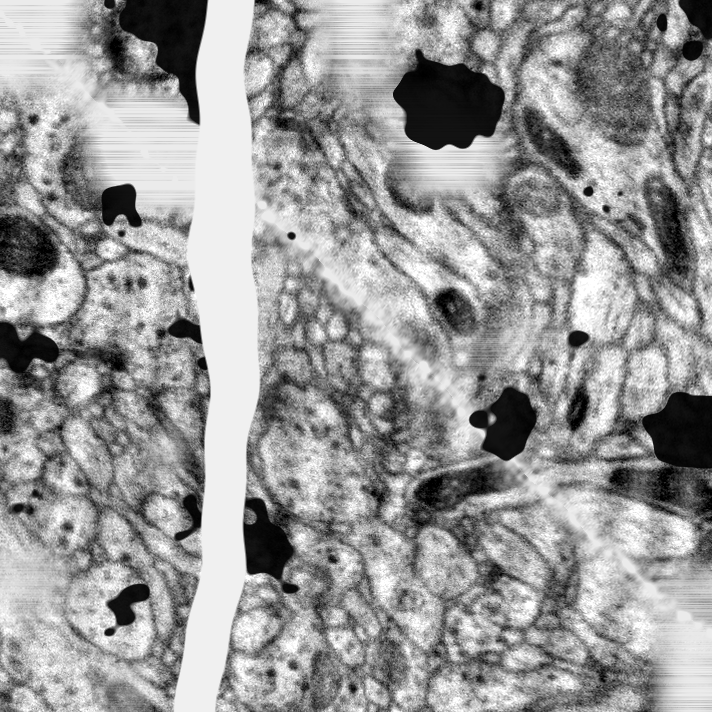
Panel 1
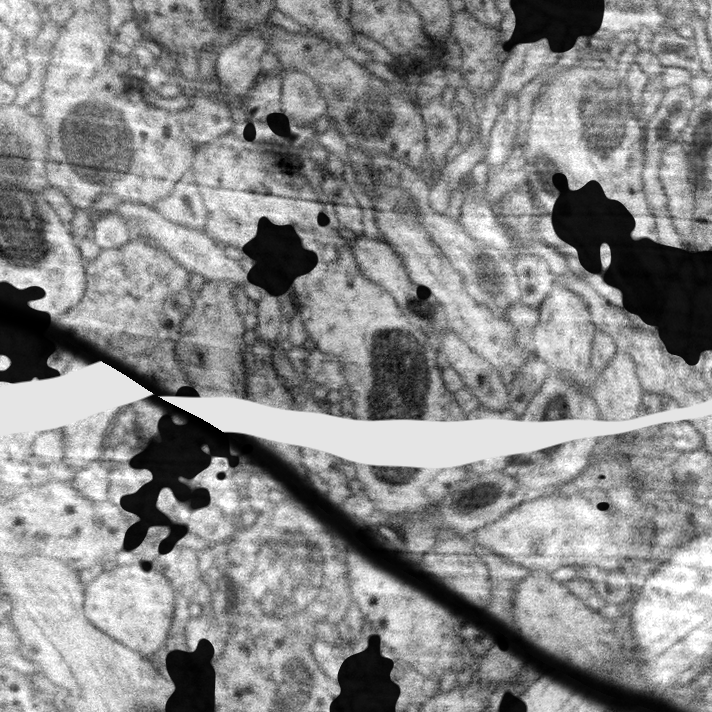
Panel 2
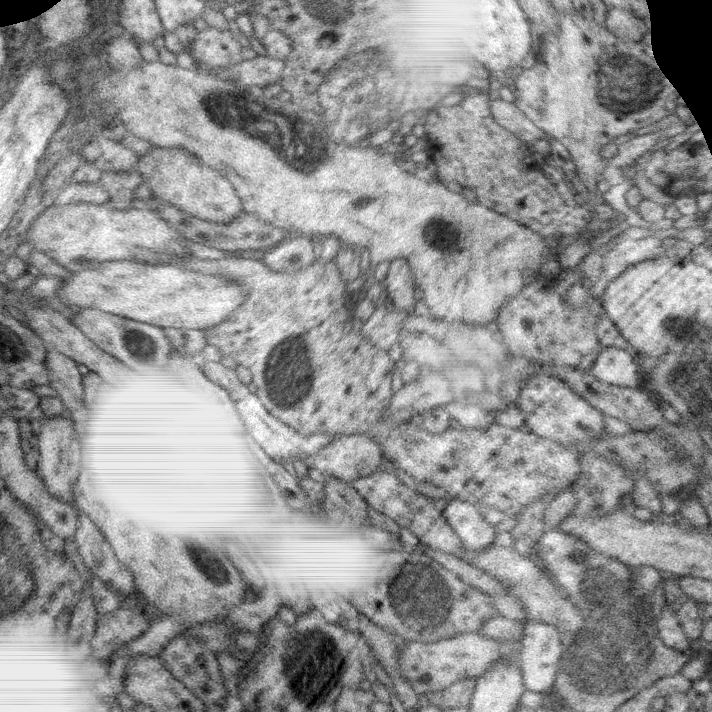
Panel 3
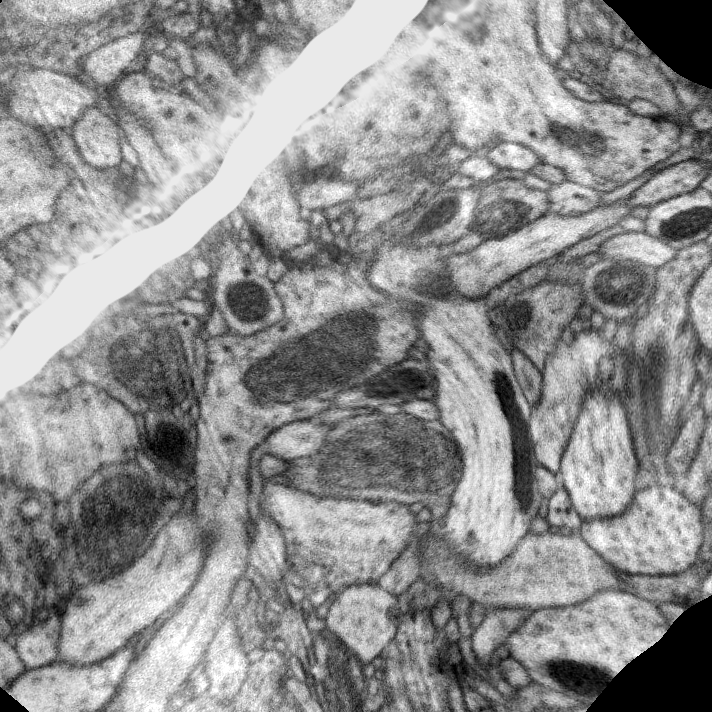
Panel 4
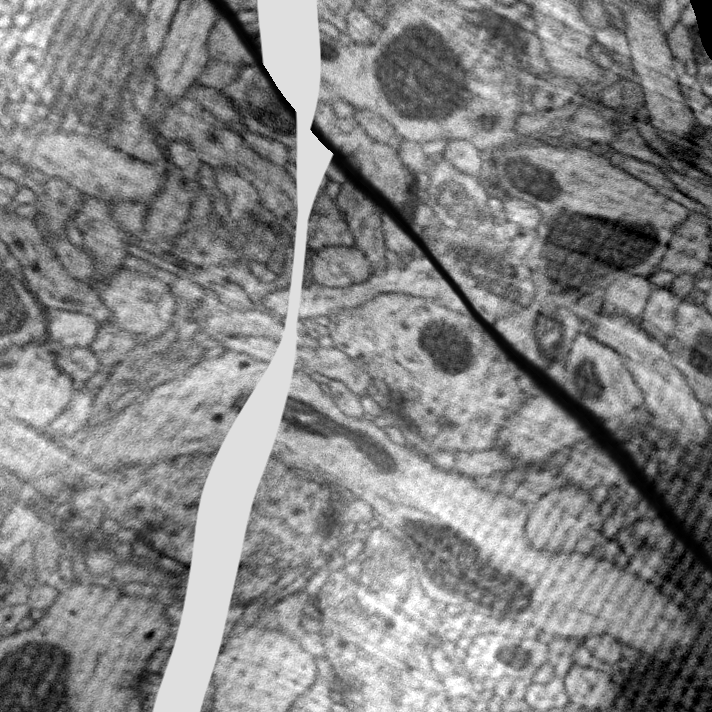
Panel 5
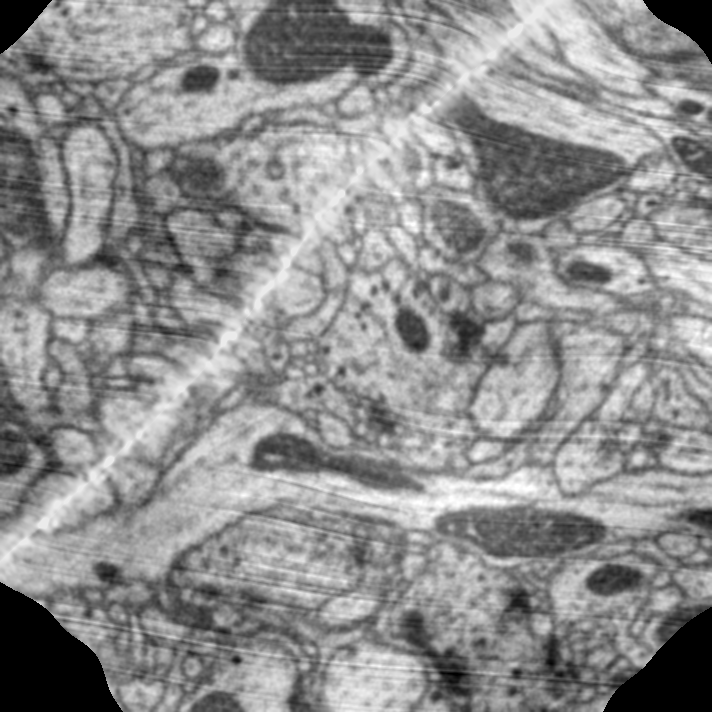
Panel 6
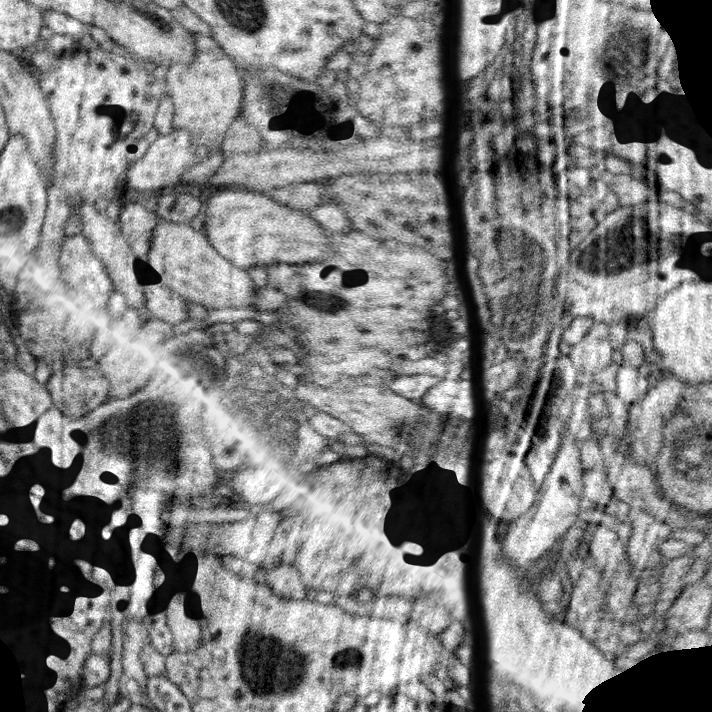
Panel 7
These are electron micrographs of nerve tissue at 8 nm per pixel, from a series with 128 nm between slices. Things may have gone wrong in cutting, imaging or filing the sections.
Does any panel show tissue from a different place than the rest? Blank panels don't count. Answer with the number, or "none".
4

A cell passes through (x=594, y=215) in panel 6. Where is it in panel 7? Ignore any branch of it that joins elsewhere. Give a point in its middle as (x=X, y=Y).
(x=127, y=368)

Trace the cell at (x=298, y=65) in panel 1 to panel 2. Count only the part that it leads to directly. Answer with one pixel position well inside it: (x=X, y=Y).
(x=266, y=102)

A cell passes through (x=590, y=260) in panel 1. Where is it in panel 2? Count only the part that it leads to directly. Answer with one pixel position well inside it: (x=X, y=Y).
(x=565, y=336)

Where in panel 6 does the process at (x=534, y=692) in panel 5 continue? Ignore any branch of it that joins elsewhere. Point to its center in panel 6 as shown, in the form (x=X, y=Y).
(x=662, y=599)

